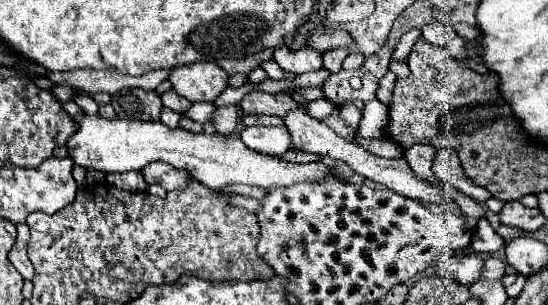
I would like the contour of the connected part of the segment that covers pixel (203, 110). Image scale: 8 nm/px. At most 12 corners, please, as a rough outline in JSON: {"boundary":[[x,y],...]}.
{"boundary":[[193,103],[183,117],[205,123],[215,111],[213,103]]}

